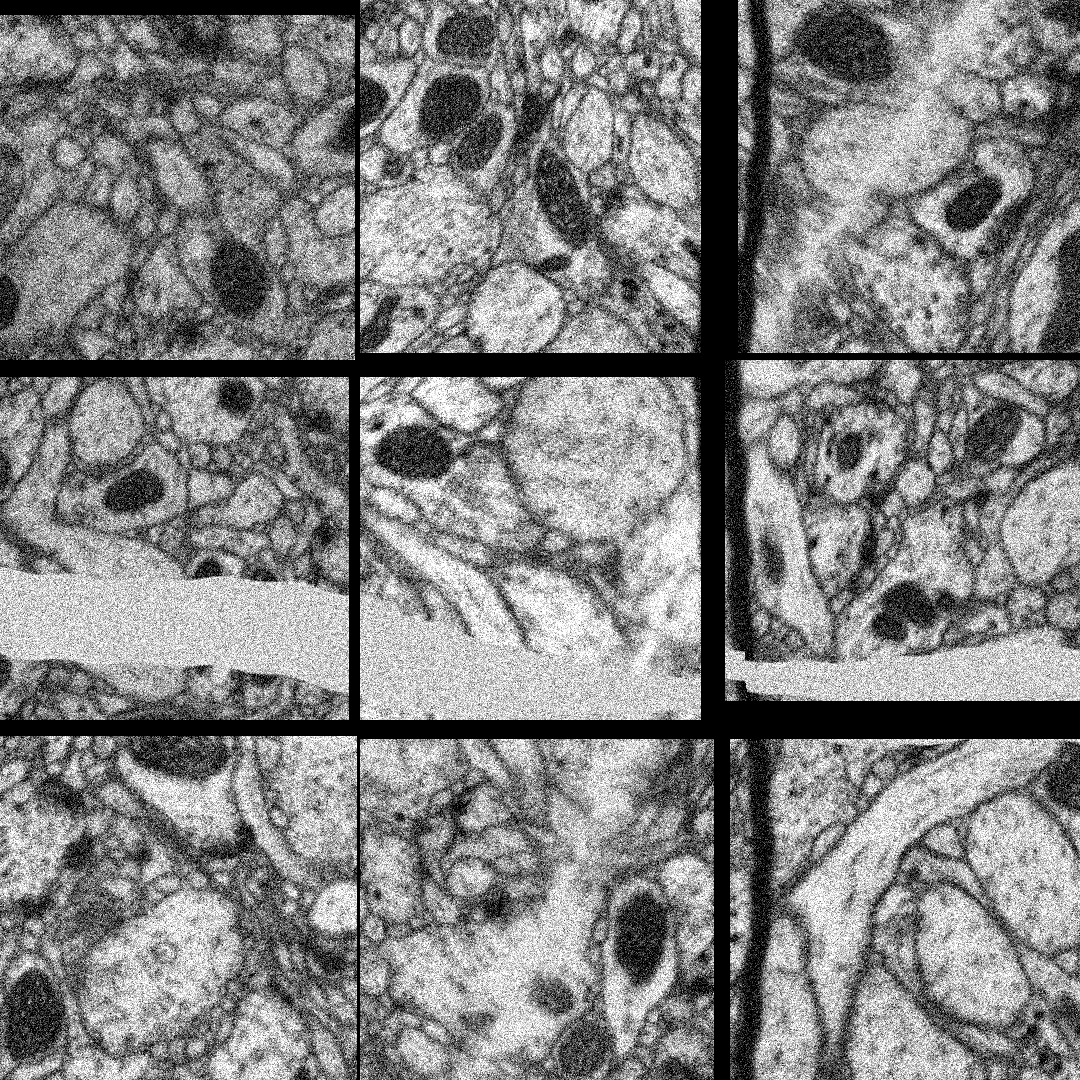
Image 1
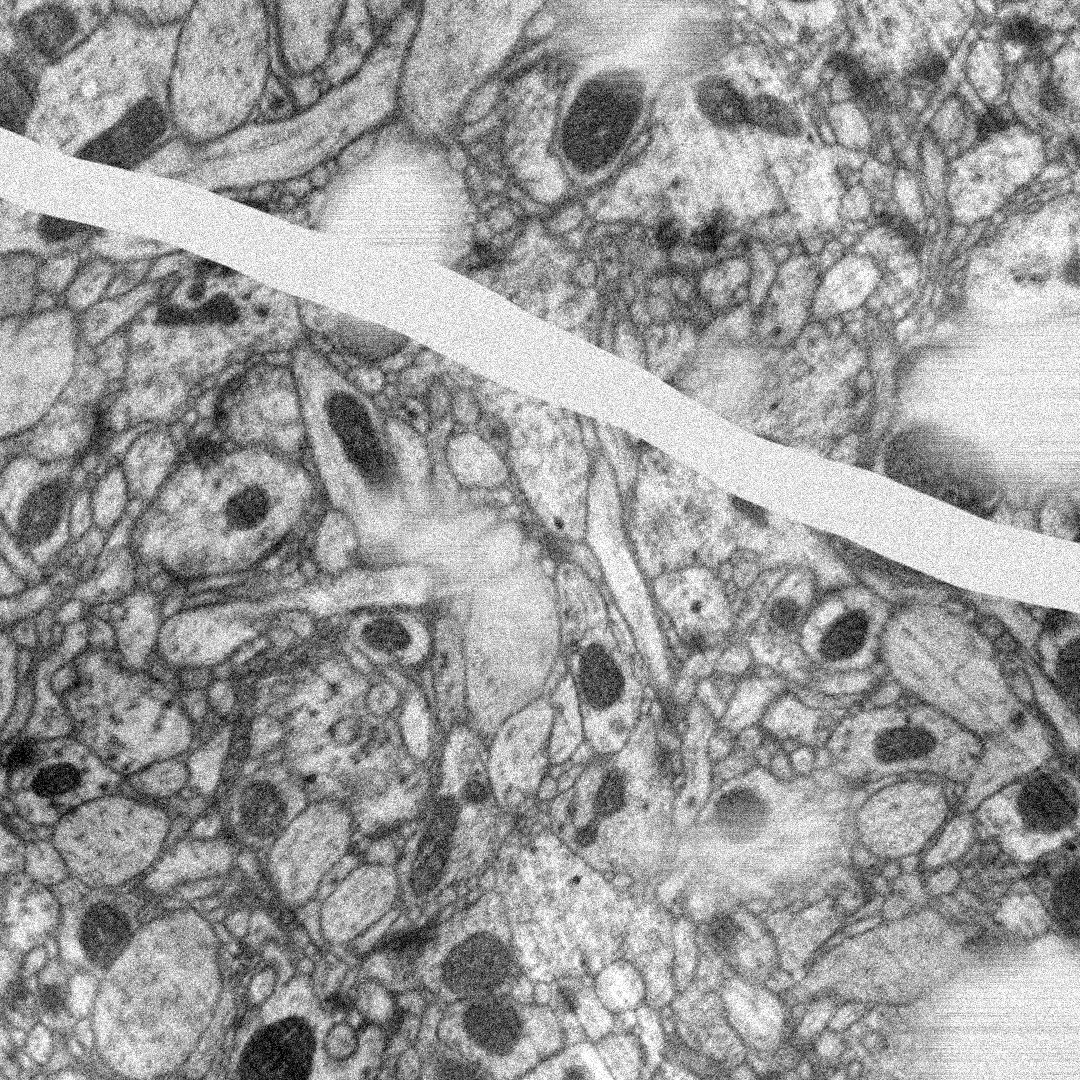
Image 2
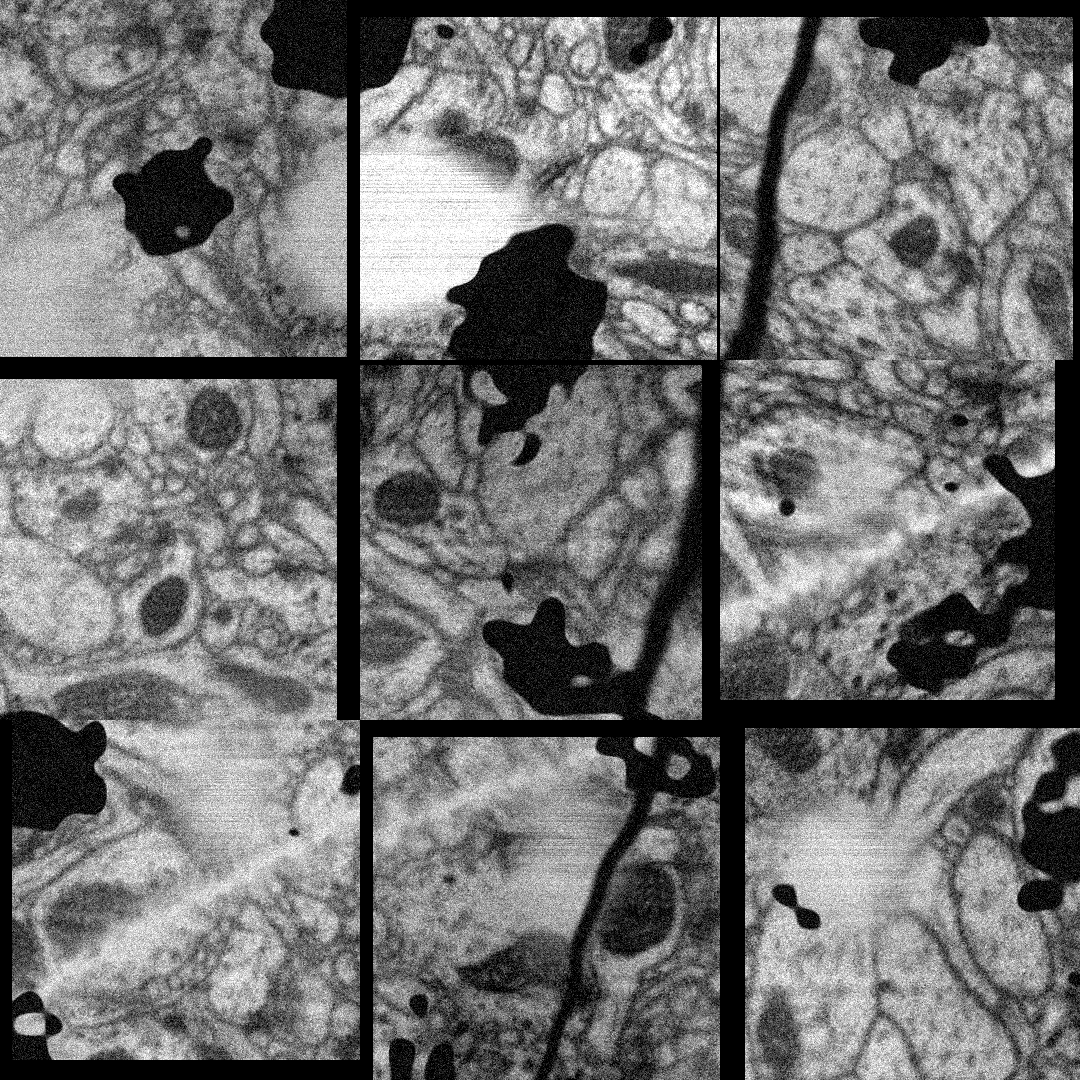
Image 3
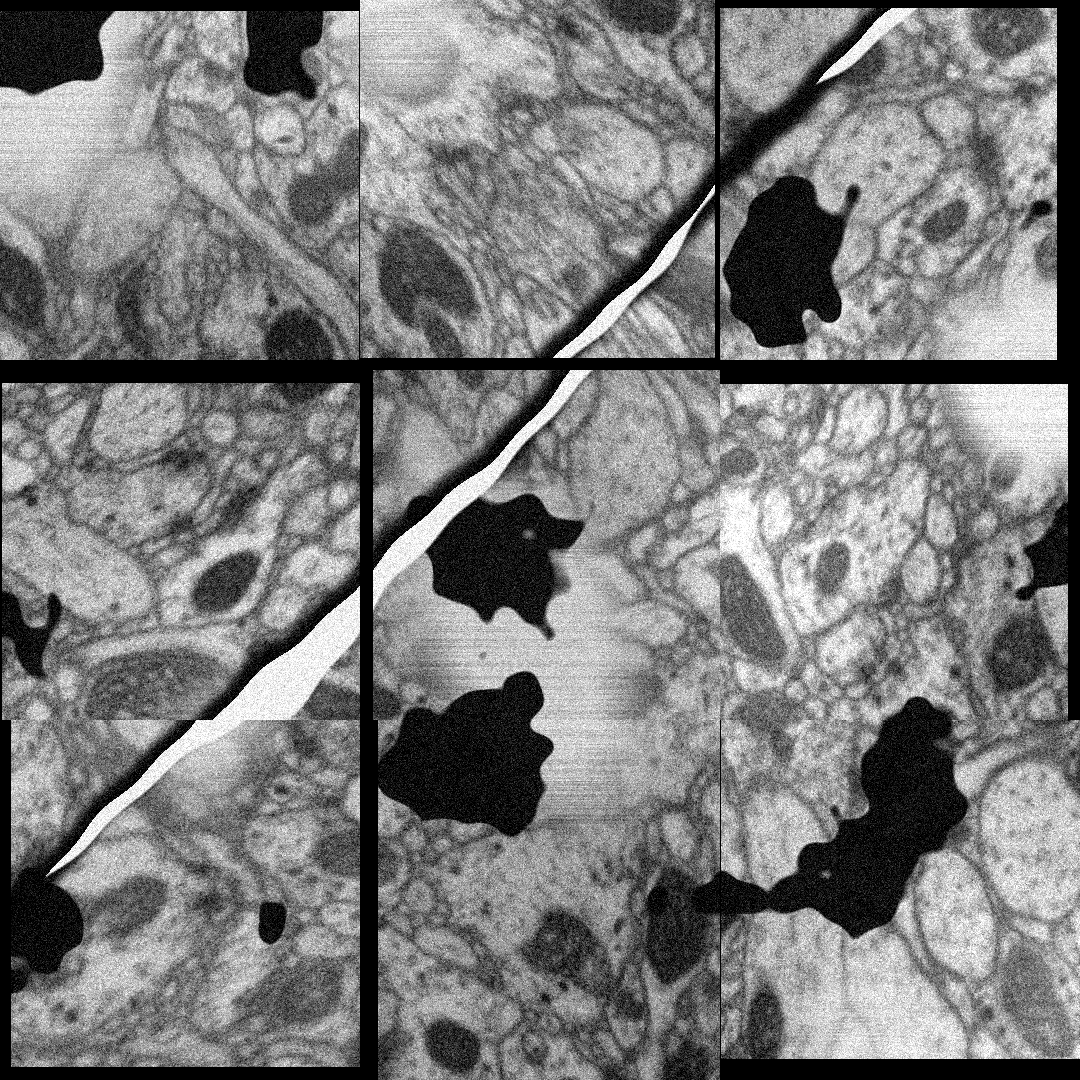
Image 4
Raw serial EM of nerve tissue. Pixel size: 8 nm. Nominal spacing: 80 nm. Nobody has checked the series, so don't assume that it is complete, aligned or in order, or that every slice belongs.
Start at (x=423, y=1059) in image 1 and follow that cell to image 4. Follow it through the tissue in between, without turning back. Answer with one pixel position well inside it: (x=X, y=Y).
(x=441, y=943)

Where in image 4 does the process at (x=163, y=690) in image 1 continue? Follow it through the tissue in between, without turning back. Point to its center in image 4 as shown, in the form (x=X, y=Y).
(x=25, y=532)

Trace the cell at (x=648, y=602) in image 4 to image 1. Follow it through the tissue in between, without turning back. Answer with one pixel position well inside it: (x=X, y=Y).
(x=693, y=614)

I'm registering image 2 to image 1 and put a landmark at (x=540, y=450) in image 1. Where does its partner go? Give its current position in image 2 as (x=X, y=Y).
(x=544, y=640)

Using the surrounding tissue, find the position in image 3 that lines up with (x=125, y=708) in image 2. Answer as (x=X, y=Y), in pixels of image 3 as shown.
(x=877, y=340)

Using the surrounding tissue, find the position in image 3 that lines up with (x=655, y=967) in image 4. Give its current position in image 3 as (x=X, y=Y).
(x=606, y=947)

